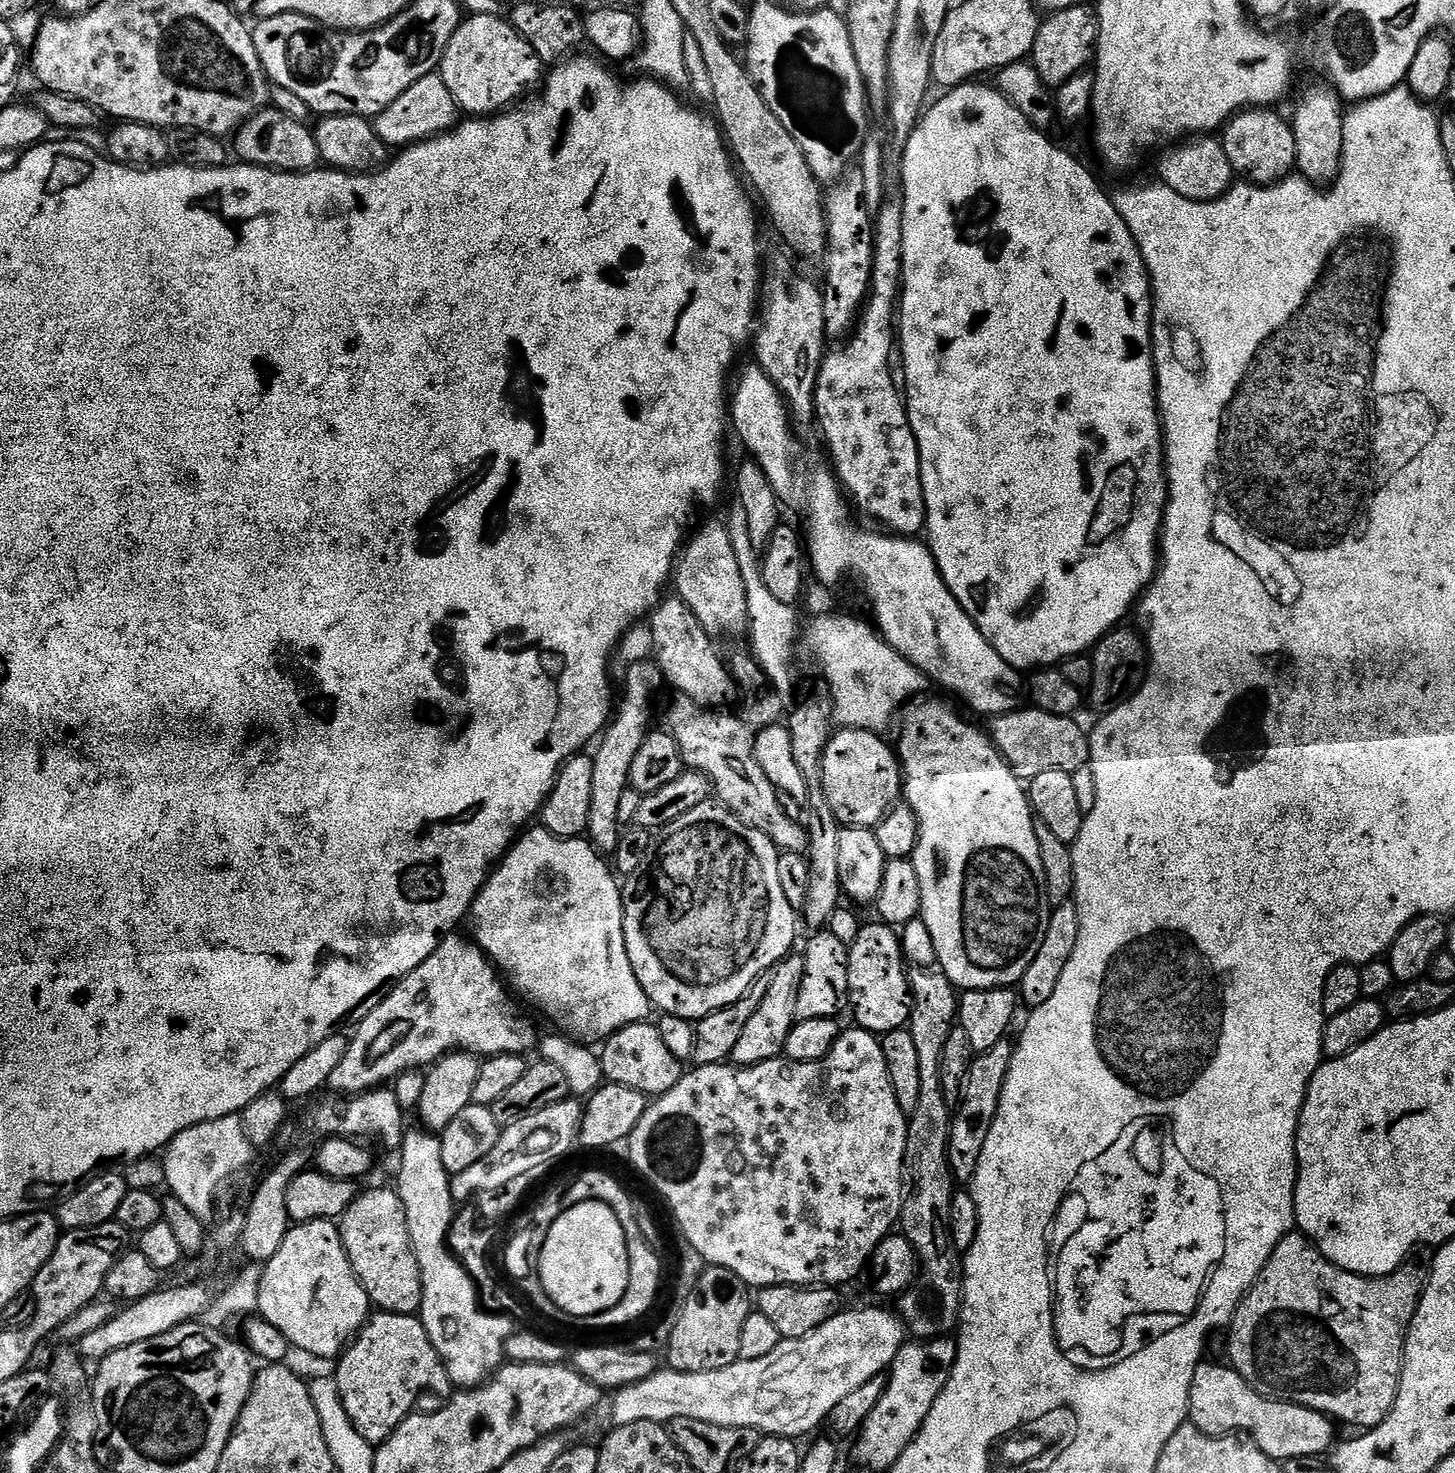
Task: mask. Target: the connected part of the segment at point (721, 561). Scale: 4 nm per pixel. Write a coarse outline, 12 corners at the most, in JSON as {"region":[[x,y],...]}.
{"region":[[727,523],[693,531],[675,595],[713,638],[748,636]]}

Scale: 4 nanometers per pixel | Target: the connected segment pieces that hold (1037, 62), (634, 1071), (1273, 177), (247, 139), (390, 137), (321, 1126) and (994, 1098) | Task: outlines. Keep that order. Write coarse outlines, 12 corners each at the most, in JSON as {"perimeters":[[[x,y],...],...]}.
{"perimeters":[[[1087,3],[1051,13],[1030,63],[1049,90],[1085,71],[1100,22]],[[655,1023],[628,1024],[603,1041],[607,1083],[655,1098],[685,1065]],[[1271,107],[1236,113],[1222,143],[1241,181],[1293,175],[1294,130]],[[274,107],[234,133],[245,164],[310,172],[315,131]],[[439,71],[374,118],[392,150],[450,132],[454,94]],[[387,1087],[320,1104],[319,1138],[399,1149],[406,1114]],[[1011,1039],[979,1053],[955,1109],[948,1164],[971,1181],[1012,1061]]]}

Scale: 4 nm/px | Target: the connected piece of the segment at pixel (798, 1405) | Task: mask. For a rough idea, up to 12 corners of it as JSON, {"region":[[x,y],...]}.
{"region":[[841,1310],[766,1358],[657,1370],[615,1426],[698,1418],[801,1438],[887,1373],[906,1325]]}

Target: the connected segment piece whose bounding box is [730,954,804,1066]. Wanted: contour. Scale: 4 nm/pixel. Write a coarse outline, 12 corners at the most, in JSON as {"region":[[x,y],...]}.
{"region":[[804,957],[771,969],[766,998],[730,1057],[737,1066],[777,1059],[796,1023]]}

